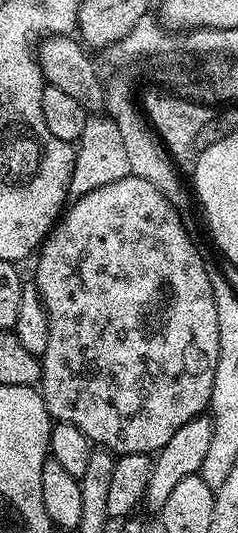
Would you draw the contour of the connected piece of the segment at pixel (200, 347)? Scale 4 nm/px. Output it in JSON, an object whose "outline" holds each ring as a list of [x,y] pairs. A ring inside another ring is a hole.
{"outline":[[[130,174],[112,184],[102,185],[84,196],[77,198],[63,212],[62,218],[48,232],[36,259],[36,280],[34,286],[40,292],[40,300],[50,321],[50,341],[40,365],[38,390],[49,415],[58,423],[74,425],[82,429],[89,443],[97,448],[111,451],[113,455],[152,455],[162,450],[166,441],[182,429],[192,419],[209,410],[214,389],[214,377],[218,369],[220,352],[220,330],[218,329],[218,309],[214,305],[212,277],[209,268],[204,268],[204,259],[198,248],[192,244],[178,212],[172,208],[173,200],[159,191],[150,181],[142,181]]]}

